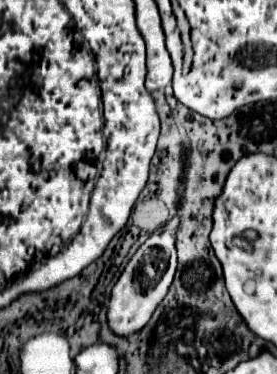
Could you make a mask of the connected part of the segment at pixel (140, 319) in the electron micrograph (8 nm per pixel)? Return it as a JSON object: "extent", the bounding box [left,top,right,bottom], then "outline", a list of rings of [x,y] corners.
{"extent":[107,231,177,335],"outline":[[[163,231],[163,233],[151,235],[139,247],[139,251],[131,257],[131,261],[127,263],[125,271],[121,273],[117,285],[113,287],[109,313],[107,313],[107,321],[109,321],[109,327],[113,329],[113,333],[129,335],[129,333],[135,333],[137,329],[141,329],[149,321],[149,317],[155,313],[159,303],[165,299],[165,295],[173,283],[175,271],[177,271],[175,233]]]}

